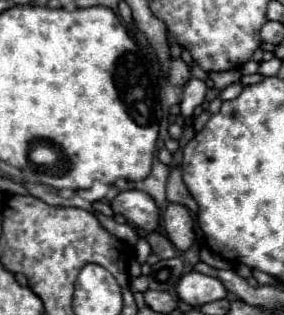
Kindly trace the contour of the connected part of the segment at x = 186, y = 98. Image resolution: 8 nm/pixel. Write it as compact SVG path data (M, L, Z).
M189 78L187 84L183 86L183 98L181 98L181 114L185 118L193 116L193 110L205 100L207 84L199 78Z

